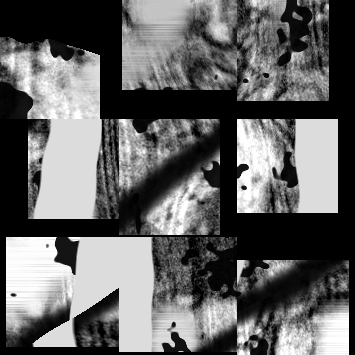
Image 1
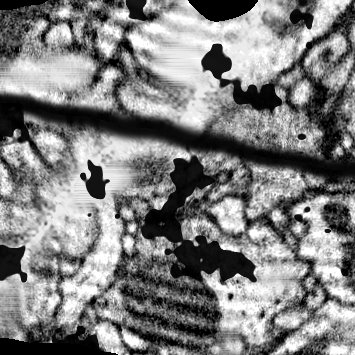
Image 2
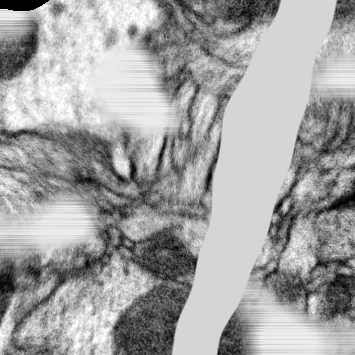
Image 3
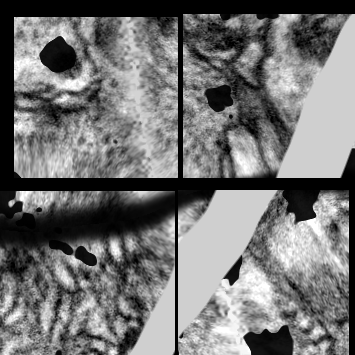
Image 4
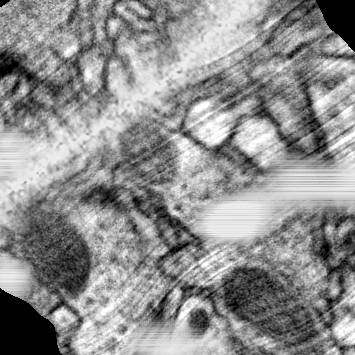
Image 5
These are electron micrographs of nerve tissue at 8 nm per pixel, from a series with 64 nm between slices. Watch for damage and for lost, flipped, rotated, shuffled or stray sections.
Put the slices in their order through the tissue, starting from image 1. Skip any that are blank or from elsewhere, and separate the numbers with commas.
1, 3, 2, 5, 4

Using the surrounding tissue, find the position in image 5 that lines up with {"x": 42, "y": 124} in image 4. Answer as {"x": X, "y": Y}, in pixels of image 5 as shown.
{"x": 142, "y": 317}

